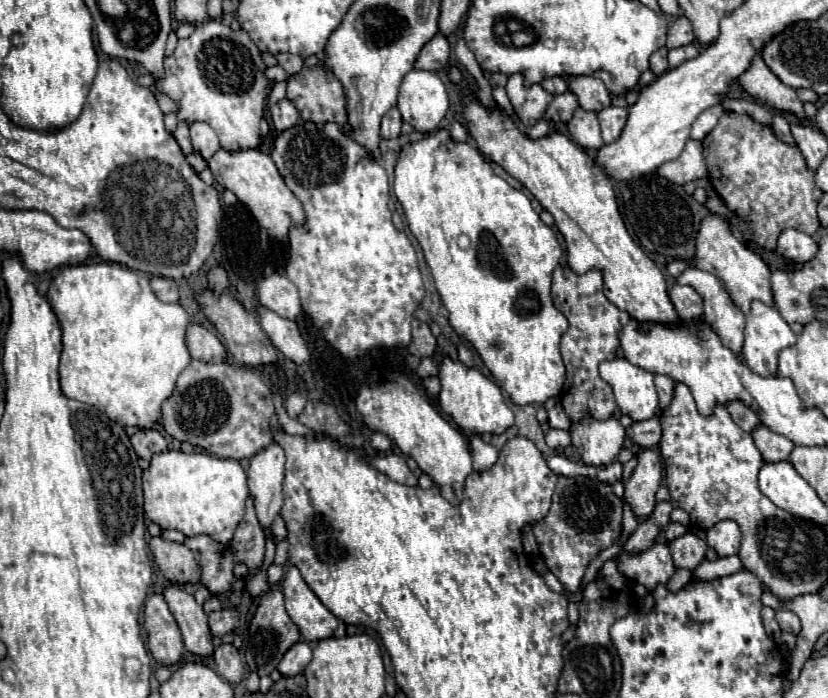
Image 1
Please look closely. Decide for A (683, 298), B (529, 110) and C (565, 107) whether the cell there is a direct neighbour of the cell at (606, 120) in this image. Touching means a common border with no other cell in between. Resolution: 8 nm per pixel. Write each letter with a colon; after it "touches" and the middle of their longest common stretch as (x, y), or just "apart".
A: apart
B: apart
C: apart

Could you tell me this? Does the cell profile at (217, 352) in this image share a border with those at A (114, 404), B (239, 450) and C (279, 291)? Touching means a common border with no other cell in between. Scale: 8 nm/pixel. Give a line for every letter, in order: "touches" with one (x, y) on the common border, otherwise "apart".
A: touches (186, 343)
B: touches (210, 362)
C: apart

